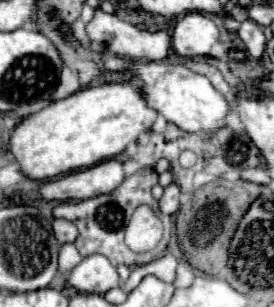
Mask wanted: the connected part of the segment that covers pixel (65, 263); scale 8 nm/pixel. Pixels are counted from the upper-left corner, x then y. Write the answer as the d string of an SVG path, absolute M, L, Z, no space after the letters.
M64 244L60 248L60 272L72 270L72 266L76 266L80 260L82 260L82 256L78 254L74 244Z

